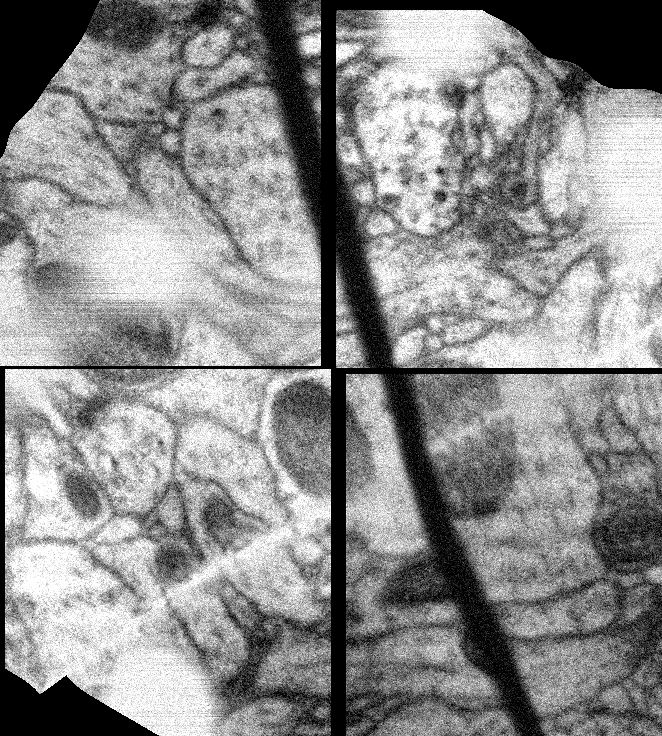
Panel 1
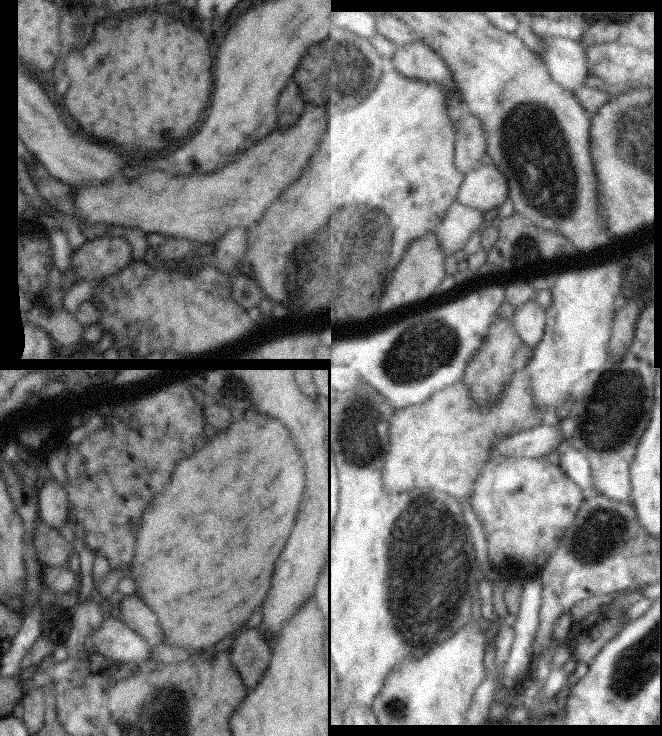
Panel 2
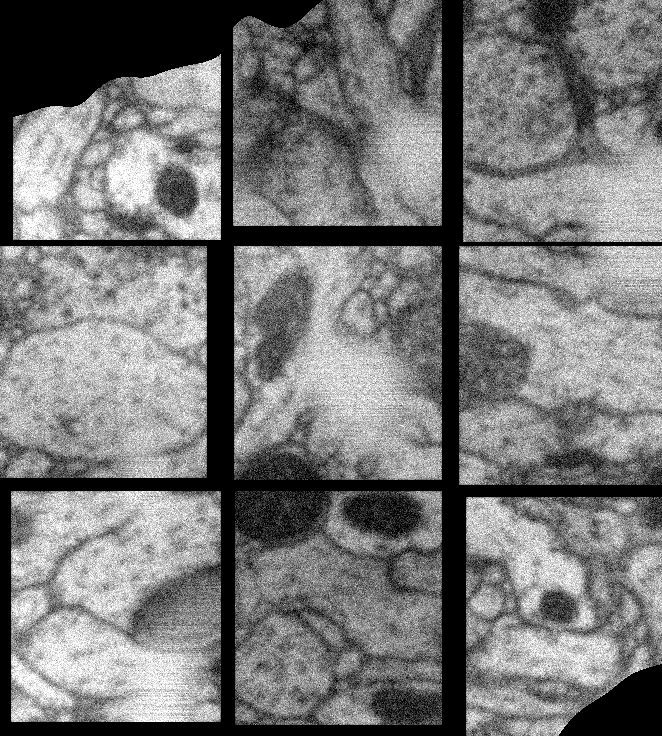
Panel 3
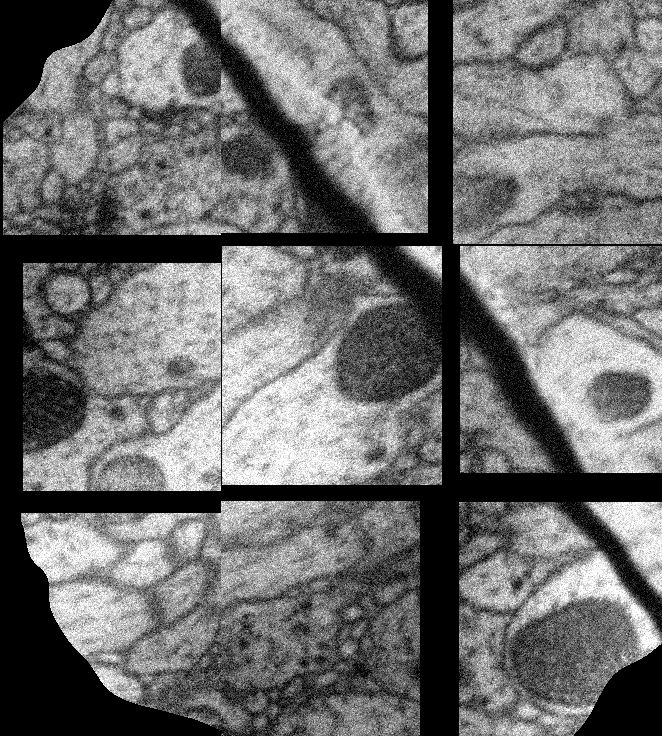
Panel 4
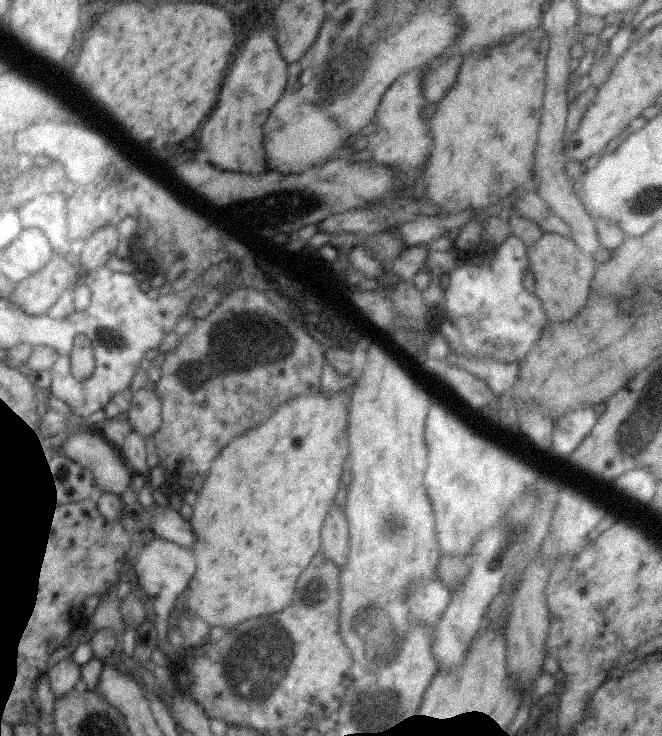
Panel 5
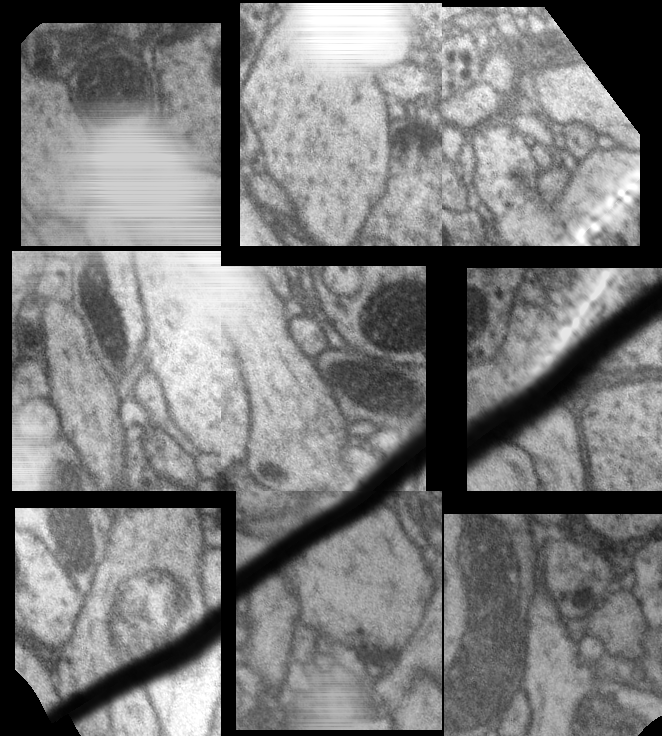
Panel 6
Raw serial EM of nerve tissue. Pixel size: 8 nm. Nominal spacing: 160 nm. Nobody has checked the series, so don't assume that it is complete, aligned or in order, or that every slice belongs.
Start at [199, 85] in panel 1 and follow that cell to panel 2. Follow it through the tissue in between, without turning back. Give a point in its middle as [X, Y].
[137, 616]

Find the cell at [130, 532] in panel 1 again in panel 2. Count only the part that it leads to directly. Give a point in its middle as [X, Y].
[574, 463]

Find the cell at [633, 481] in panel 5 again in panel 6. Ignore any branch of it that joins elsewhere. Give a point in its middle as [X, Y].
[38, 420]

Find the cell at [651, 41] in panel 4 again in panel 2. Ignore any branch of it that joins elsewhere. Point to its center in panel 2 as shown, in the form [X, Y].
[360, 22]

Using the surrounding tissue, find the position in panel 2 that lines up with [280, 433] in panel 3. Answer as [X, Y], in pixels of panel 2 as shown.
[310, 410]

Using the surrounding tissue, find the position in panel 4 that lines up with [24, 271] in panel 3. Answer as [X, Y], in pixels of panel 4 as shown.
[92, 198]

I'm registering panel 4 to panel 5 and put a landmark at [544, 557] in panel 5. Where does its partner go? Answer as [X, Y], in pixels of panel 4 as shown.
[241, 562]

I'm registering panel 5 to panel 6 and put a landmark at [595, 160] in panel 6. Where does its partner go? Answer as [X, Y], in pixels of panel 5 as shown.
[9, 344]

